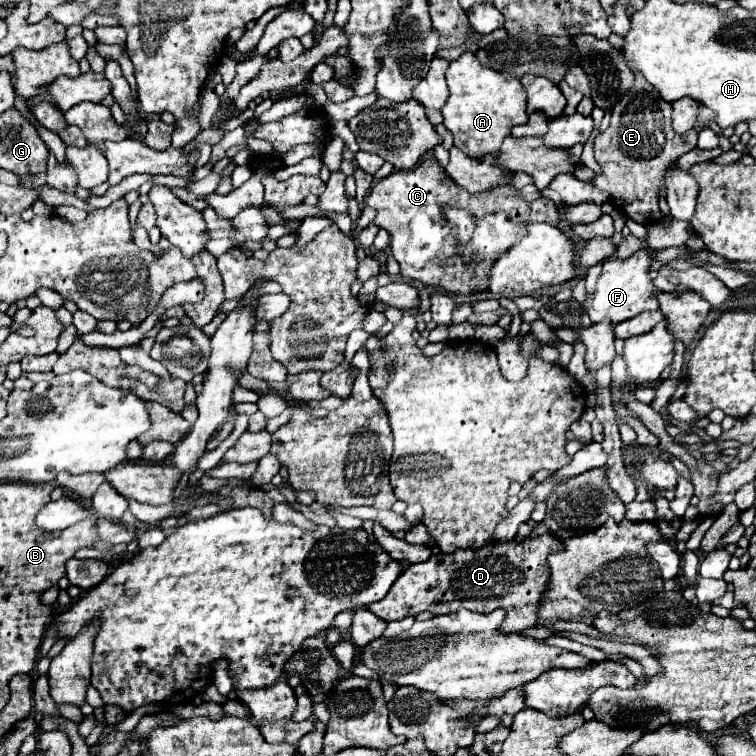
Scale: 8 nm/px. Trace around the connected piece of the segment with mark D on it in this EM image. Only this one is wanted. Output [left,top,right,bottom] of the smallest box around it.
[368,524,560,632]

